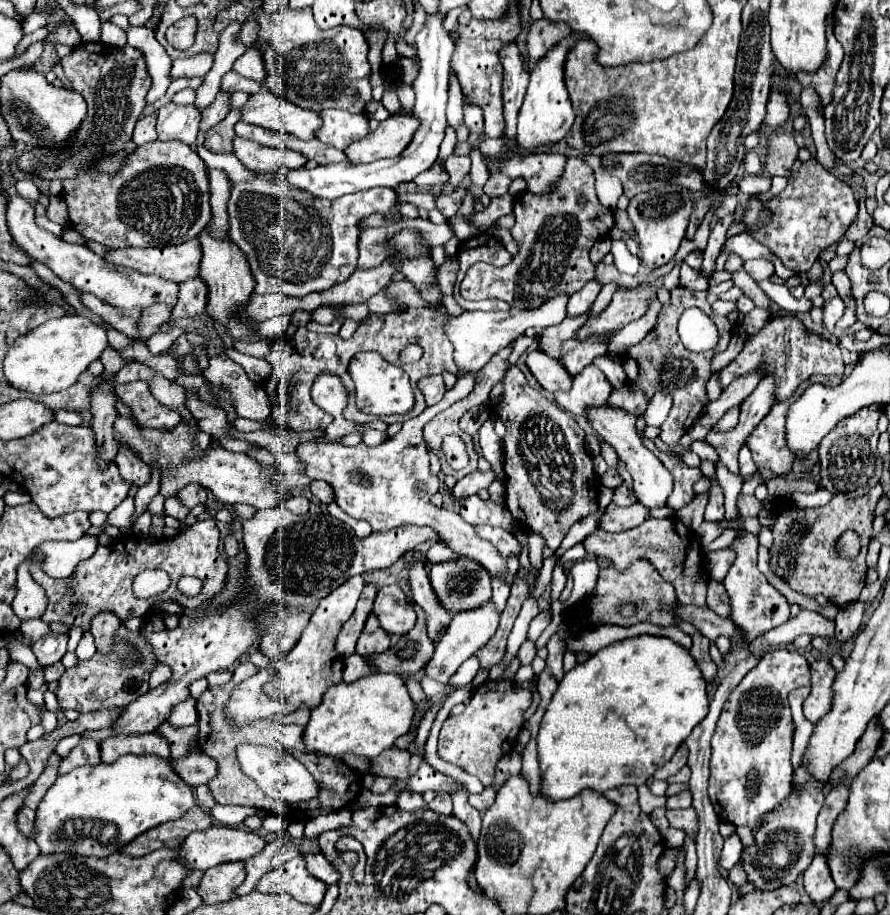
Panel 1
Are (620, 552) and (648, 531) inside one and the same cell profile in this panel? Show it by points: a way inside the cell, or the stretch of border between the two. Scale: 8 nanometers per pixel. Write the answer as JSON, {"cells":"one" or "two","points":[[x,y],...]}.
{"cells":"one","points":[[636,542]]}

